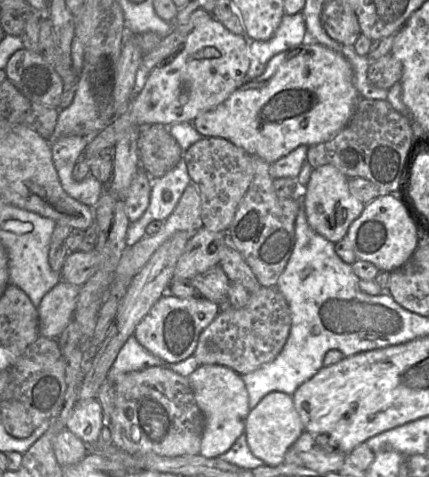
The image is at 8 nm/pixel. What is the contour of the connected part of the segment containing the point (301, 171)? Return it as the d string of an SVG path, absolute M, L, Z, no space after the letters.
M300 145L288 155L272 163L269 169L272 178L297 178L299 186L305 187L313 171L306 160L308 148L307 145Z

